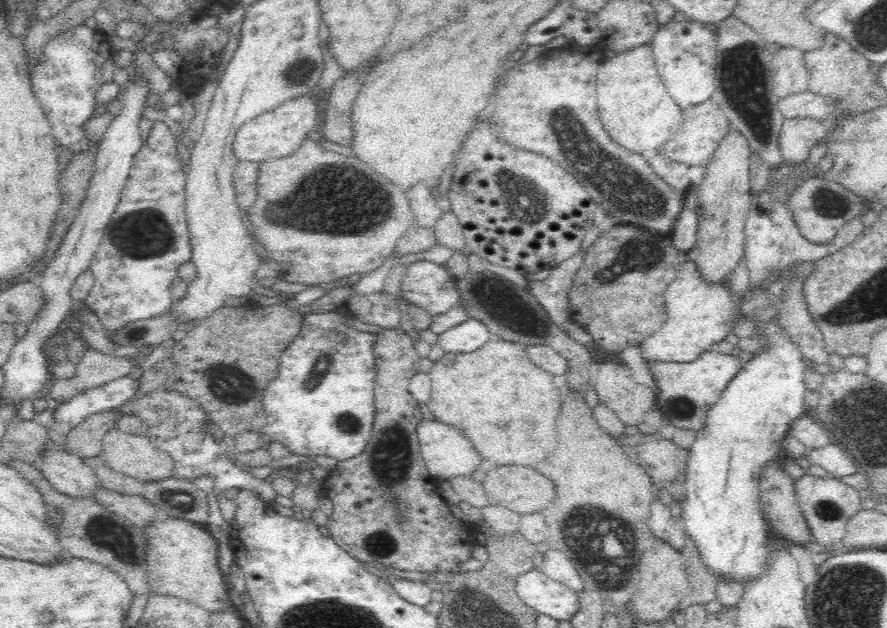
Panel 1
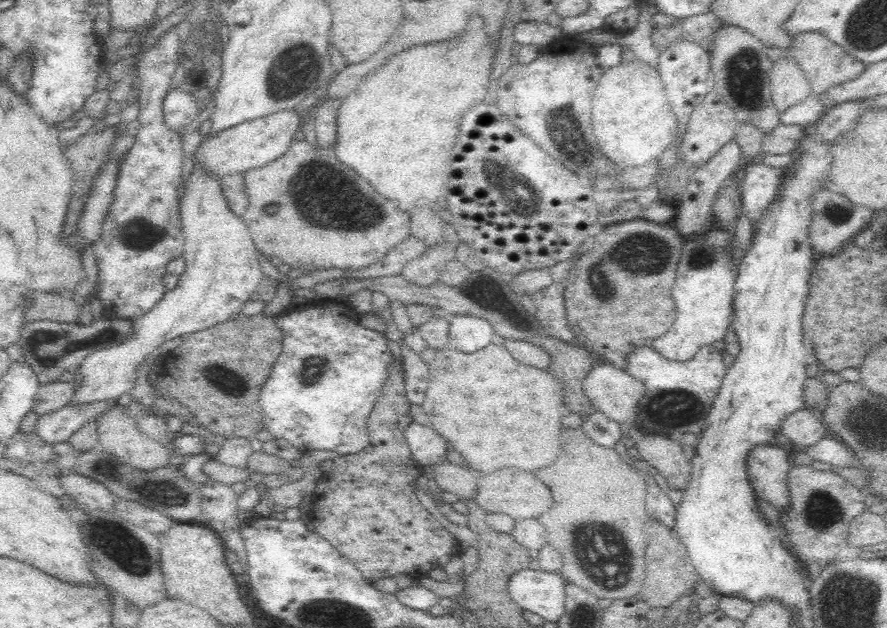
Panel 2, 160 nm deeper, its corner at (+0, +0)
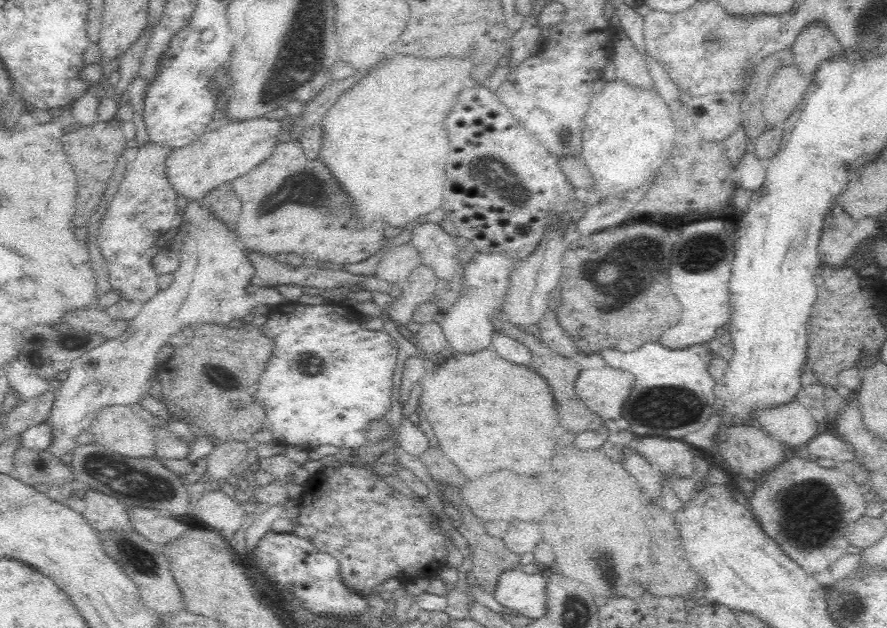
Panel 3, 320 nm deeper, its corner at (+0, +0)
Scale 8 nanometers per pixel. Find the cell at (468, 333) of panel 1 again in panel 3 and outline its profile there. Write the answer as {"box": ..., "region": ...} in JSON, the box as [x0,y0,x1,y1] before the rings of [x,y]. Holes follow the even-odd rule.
{"box":[439,251,518,354],"region":[[[476,251],[469,262],[462,266],[462,284],[455,303],[439,322],[449,351],[466,354],[488,348],[495,330],[491,320],[498,310],[502,310],[509,276],[518,261],[503,252]]]}

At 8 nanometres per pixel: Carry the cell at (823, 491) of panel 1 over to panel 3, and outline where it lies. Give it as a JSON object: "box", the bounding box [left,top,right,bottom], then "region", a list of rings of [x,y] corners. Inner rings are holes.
{"box":[745,458,847,575],"region":[[[784,458],[756,482],[745,504],[762,531],[776,540],[780,550],[798,562],[808,575],[832,567],[847,554],[842,506],[838,502],[838,468],[825,468],[804,458]]]}

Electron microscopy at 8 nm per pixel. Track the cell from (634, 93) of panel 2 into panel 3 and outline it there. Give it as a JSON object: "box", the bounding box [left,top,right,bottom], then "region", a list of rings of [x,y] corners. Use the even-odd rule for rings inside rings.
{"box":[580,80,676,206],"region":[[[614,80],[614,82],[608,82],[606,86],[604,86],[604,90],[600,92],[600,94],[596,94],[594,96],[594,100],[592,100],[592,104],[590,104],[590,108],[588,108],[588,112],[586,112],[586,116],[584,116],[584,126],[582,126],[582,160],[584,160],[583,164],[588,169],[588,173],[592,175],[592,186],[590,188],[586,188],[584,191],[580,193],[580,197],[582,196],[582,201],[586,203],[586,206],[594,205],[596,203],[601,203],[606,199],[612,197],[622,197],[628,191],[633,191],[634,189],[640,189],[644,182],[648,182],[648,186],[650,186],[650,182],[654,180],[652,176],[656,176],[658,174],[660,166],[666,162],[666,158],[668,158],[668,154],[672,152],[674,149],[674,140],[676,140],[676,126],[674,126],[674,122],[672,122],[672,114],[670,114],[670,110],[668,110],[668,106],[666,106],[666,102],[658,94],[654,94],[654,92],[648,92],[648,90],[634,90],[634,88],[630,88],[630,86],[626,86],[624,82],[620,82],[620,80]]]}

